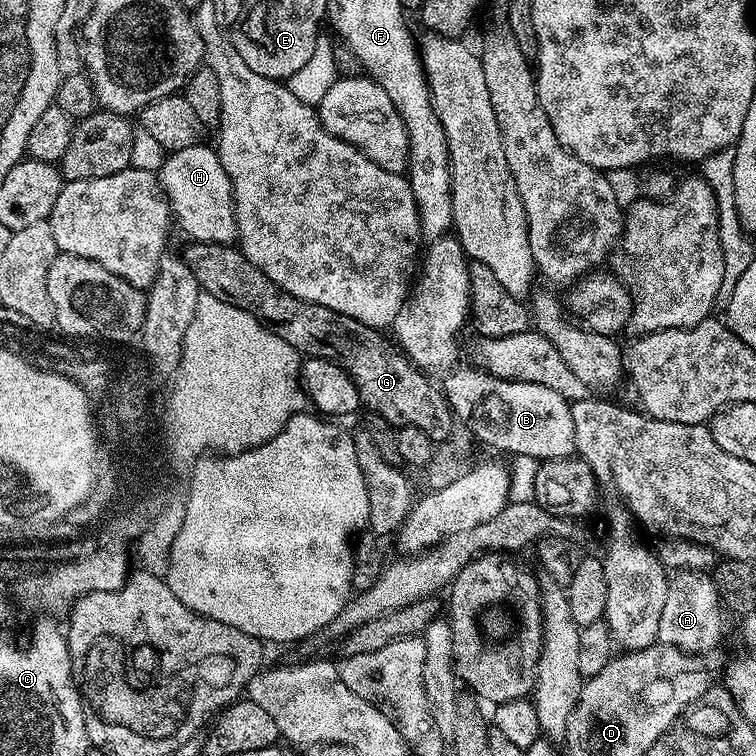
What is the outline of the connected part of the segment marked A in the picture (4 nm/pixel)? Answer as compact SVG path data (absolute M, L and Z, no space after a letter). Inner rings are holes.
M693 568L677 571L668 582L666 606L662 606L662 619L658 622L657 641L681 648L684 652L708 654L720 640L724 615L726 612L722 607L720 591L707 571L699 572Z

